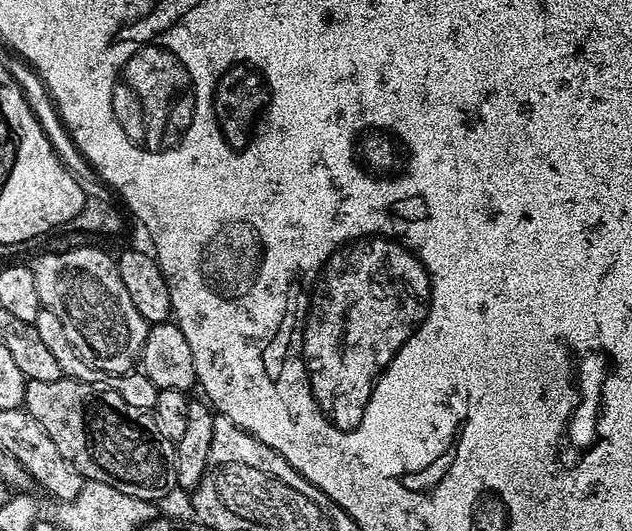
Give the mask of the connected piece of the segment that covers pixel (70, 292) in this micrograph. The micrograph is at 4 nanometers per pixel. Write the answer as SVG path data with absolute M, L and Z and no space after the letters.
M71 247L68 251L51 251L33 263L37 281L37 297L42 310L54 313L69 337L69 345L76 356L79 355L91 367L104 371L107 377L127 374L139 362L139 355L145 345L149 325L133 305L125 284L121 282L119 264L99 247Z

